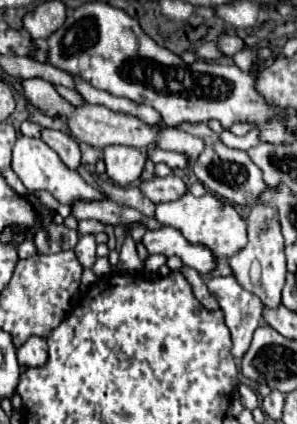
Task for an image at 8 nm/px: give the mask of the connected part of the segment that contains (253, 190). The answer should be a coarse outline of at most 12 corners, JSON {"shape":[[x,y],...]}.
{"shape":[[207,124],[179,128],[205,140],[193,164],[205,188],[247,206],[267,188],[243,150]]}

